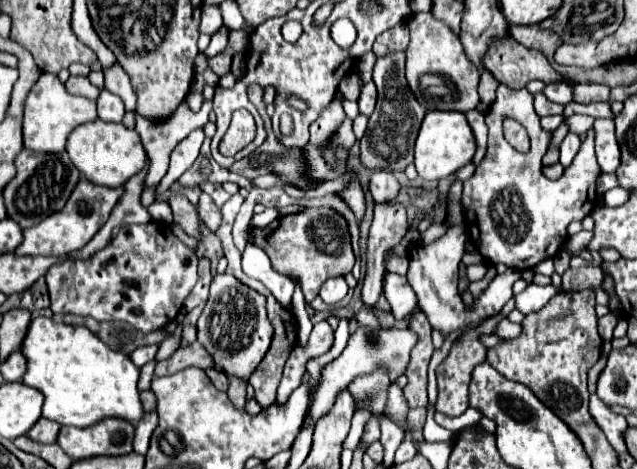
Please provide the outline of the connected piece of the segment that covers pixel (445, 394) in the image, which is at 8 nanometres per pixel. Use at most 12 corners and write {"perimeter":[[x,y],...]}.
{"perimeter":[[502,316],[464,334],[436,368],[436,410],[460,416],[468,408],[474,366],[486,360],[480,334]]}

